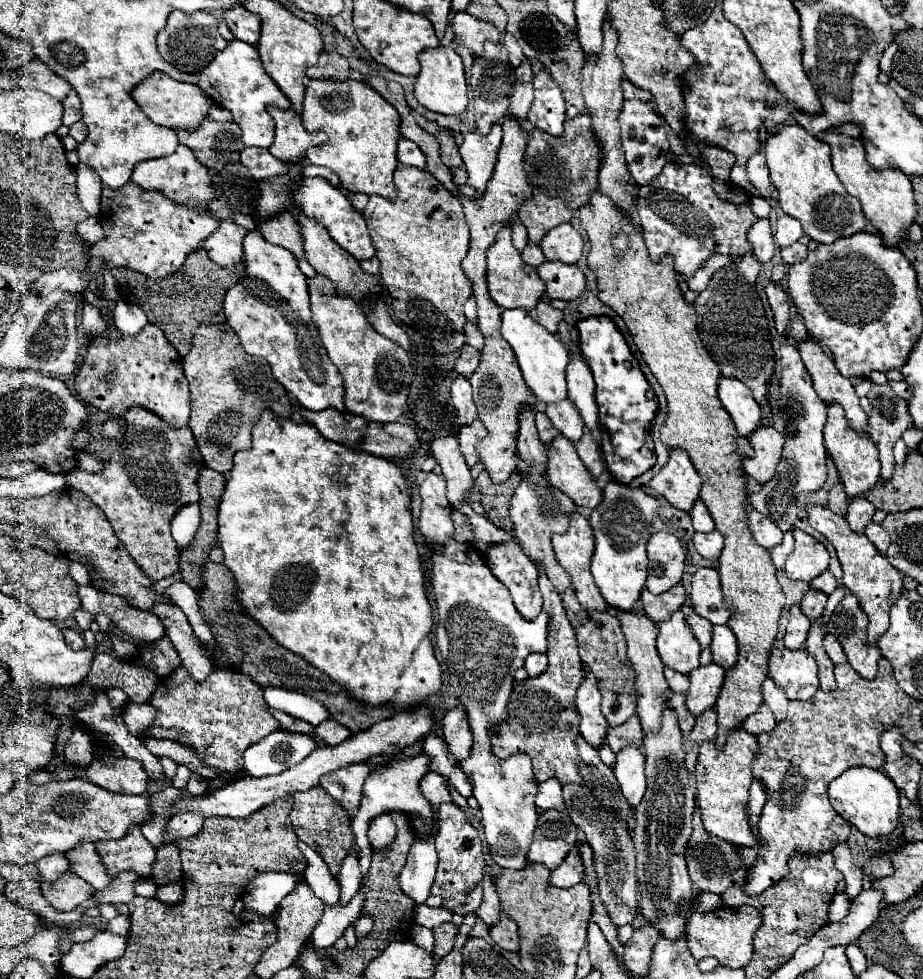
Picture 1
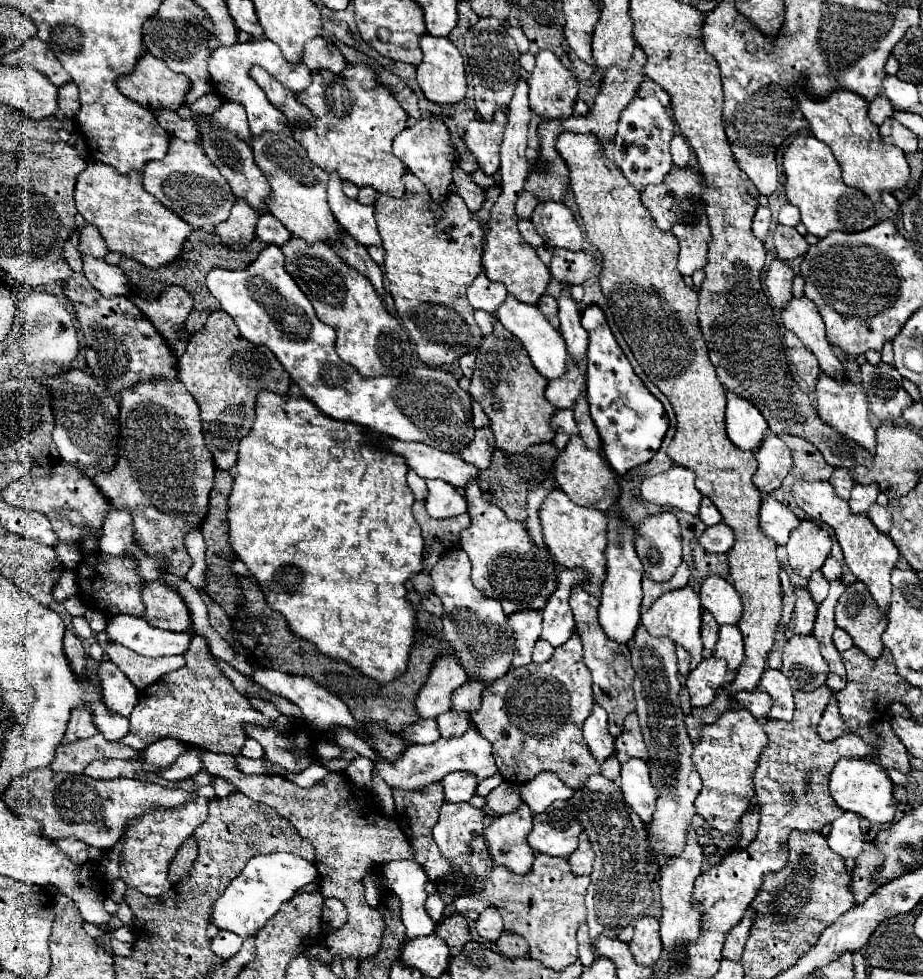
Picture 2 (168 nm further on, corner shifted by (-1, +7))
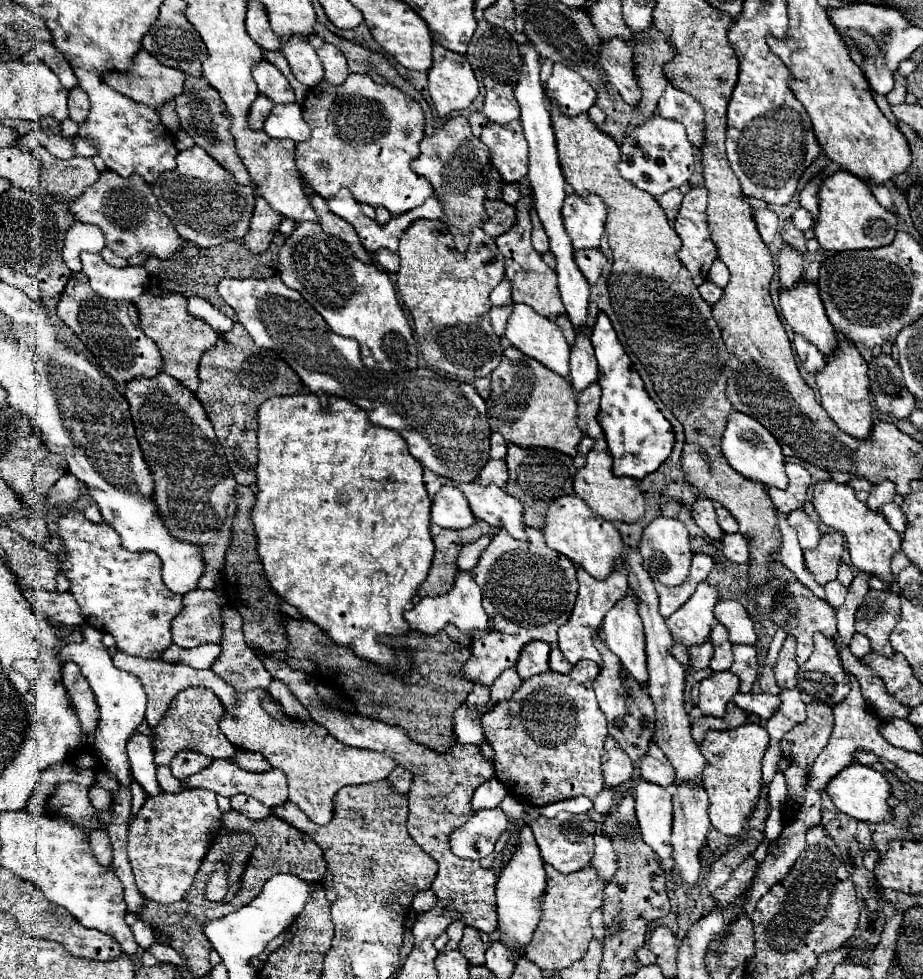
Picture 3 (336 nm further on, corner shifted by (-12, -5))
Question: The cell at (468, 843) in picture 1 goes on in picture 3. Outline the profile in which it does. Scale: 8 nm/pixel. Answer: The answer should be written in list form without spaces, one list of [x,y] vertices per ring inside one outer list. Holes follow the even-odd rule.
[[[500,808],[478,810],[474,816],[450,834],[450,850],[464,860],[482,860],[490,856],[498,836],[506,830],[508,818]]]

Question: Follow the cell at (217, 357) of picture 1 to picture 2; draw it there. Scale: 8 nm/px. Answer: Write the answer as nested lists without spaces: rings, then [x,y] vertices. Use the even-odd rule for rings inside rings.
[[[223,310],[211,312],[205,326],[189,338],[185,354],[179,358],[177,378],[187,386],[189,394],[199,404],[205,444],[221,470],[231,470],[237,464],[239,442],[253,426],[255,394],[259,390],[287,394],[291,386],[291,376],[285,372],[275,354],[263,344],[245,340],[233,318]]]

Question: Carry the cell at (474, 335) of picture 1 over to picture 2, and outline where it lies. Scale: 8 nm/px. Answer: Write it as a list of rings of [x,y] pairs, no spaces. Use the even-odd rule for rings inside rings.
[[[475,310],[475,320],[483,332],[483,336],[491,334],[493,332],[493,314],[491,312],[485,312],[485,310]]]

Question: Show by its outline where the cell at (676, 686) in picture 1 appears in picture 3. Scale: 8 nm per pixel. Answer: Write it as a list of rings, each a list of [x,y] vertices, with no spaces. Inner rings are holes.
[[[710,640],[700,644],[700,646],[690,646],[688,648],[688,656],[690,656],[690,664],[688,664],[688,674],[698,672],[698,670],[706,670],[710,666],[710,658],[712,658],[712,644]]]

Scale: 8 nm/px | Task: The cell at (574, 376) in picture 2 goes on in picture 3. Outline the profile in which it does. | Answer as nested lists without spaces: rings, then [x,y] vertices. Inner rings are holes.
[[[588,330],[576,334],[576,344],[570,354],[570,384],[574,392],[584,392],[590,384],[598,382],[598,362],[590,344]]]

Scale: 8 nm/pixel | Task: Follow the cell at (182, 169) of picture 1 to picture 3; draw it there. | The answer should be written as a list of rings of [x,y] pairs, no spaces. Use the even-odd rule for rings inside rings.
[[[200,146],[178,152],[176,164],[178,166],[164,172],[152,188],[160,208],[174,222],[178,234],[200,248],[242,240],[254,212],[254,190],[236,184],[232,174],[212,160],[212,156],[208,156]]]

